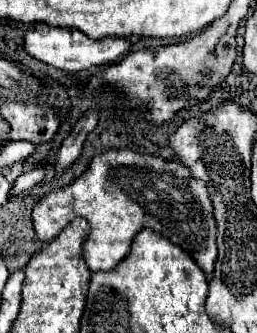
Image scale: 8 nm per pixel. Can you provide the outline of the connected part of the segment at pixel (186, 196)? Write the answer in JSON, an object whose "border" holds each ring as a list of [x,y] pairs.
{"border":[[[118,149],[118,151],[106,151],[98,157],[94,157],[88,165],[88,169],[76,177],[66,187],[50,191],[46,197],[42,197],[34,209],[32,209],[32,227],[42,243],[50,243],[70,221],[76,217],[82,217],[90,223],[90,233],[82,243],[82,257],[90,271],[108,271],[122,261],[132,245],[134,235],[142,227],[150,227],[154,231],[160,231],[164,237],[168,237],[172,243],[184,247],[186,253],[192,255],[192,259],[202,267],[202,271],[212,277],[214,261],[216,261],[216,221],[212,215],[212,201],[208,197],[206,185],[198,179],[190,179],[190,171],[180,165],[180,161],[168,161],[152,155],[134,153],[130,149]]]}

